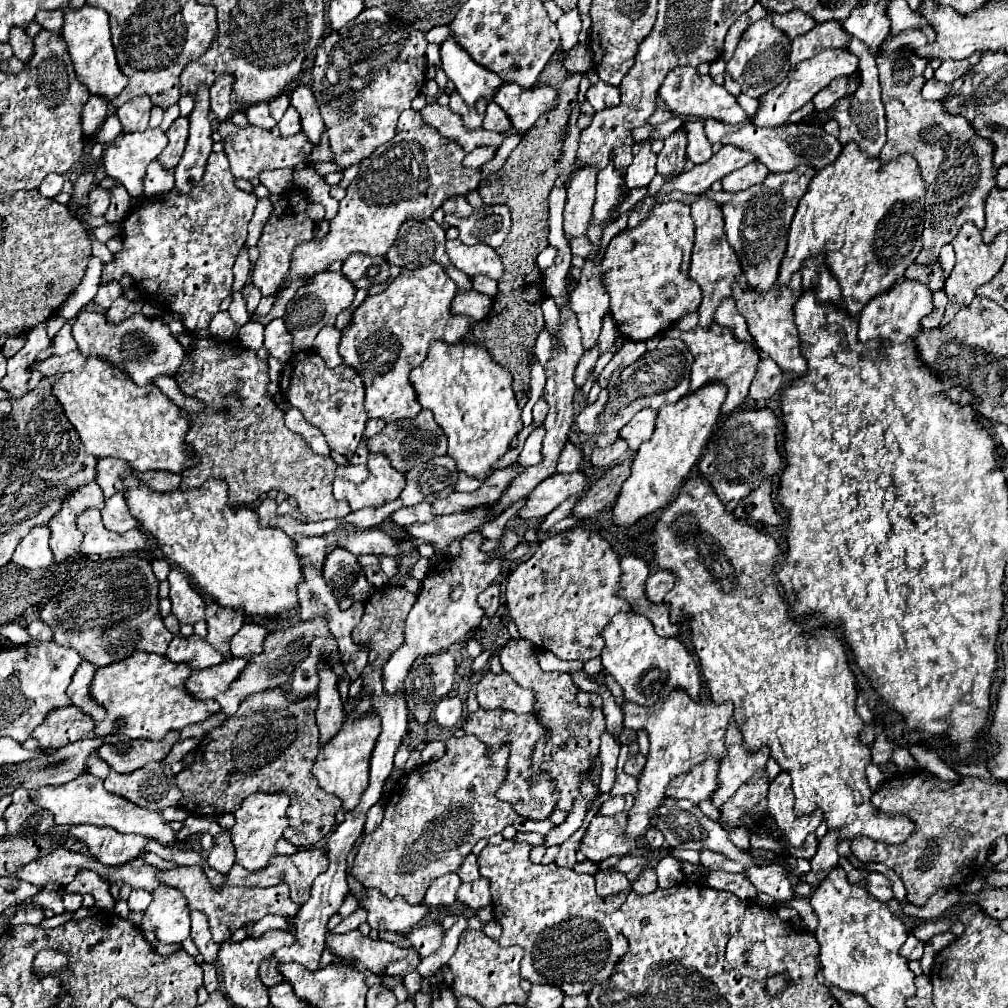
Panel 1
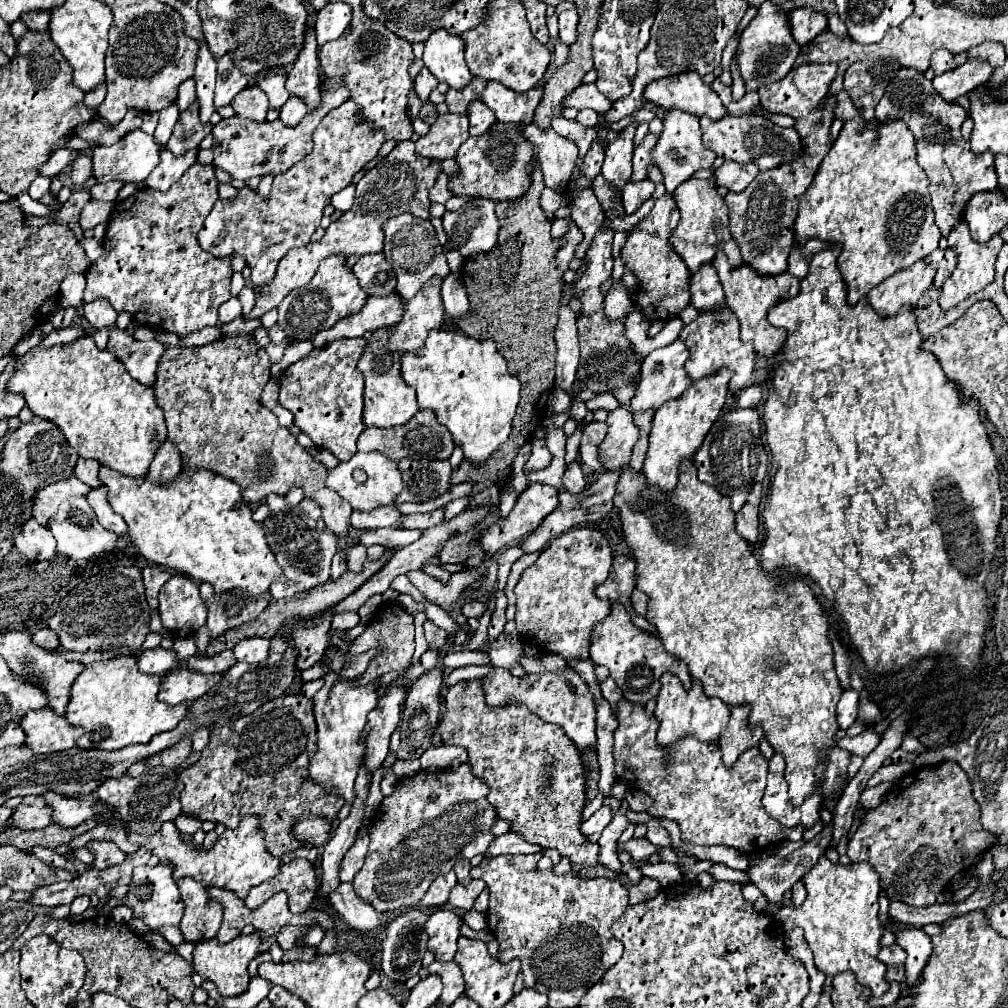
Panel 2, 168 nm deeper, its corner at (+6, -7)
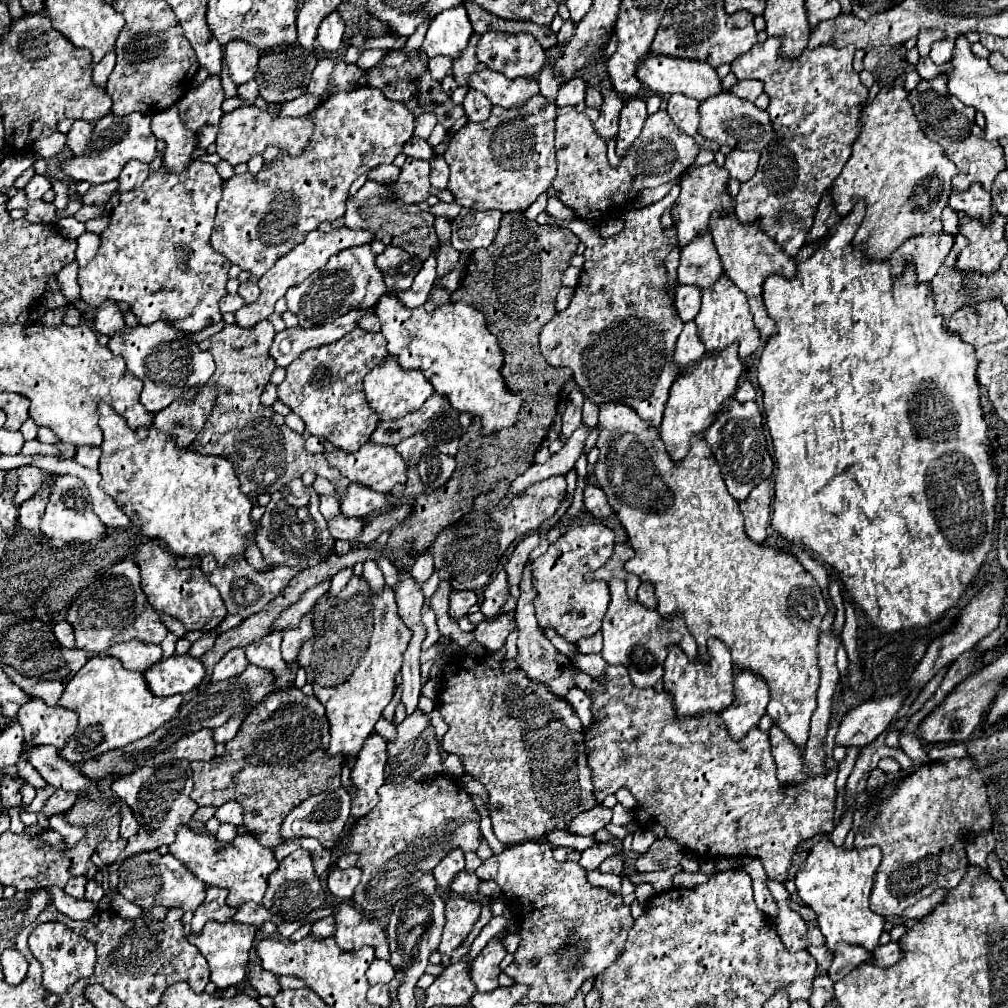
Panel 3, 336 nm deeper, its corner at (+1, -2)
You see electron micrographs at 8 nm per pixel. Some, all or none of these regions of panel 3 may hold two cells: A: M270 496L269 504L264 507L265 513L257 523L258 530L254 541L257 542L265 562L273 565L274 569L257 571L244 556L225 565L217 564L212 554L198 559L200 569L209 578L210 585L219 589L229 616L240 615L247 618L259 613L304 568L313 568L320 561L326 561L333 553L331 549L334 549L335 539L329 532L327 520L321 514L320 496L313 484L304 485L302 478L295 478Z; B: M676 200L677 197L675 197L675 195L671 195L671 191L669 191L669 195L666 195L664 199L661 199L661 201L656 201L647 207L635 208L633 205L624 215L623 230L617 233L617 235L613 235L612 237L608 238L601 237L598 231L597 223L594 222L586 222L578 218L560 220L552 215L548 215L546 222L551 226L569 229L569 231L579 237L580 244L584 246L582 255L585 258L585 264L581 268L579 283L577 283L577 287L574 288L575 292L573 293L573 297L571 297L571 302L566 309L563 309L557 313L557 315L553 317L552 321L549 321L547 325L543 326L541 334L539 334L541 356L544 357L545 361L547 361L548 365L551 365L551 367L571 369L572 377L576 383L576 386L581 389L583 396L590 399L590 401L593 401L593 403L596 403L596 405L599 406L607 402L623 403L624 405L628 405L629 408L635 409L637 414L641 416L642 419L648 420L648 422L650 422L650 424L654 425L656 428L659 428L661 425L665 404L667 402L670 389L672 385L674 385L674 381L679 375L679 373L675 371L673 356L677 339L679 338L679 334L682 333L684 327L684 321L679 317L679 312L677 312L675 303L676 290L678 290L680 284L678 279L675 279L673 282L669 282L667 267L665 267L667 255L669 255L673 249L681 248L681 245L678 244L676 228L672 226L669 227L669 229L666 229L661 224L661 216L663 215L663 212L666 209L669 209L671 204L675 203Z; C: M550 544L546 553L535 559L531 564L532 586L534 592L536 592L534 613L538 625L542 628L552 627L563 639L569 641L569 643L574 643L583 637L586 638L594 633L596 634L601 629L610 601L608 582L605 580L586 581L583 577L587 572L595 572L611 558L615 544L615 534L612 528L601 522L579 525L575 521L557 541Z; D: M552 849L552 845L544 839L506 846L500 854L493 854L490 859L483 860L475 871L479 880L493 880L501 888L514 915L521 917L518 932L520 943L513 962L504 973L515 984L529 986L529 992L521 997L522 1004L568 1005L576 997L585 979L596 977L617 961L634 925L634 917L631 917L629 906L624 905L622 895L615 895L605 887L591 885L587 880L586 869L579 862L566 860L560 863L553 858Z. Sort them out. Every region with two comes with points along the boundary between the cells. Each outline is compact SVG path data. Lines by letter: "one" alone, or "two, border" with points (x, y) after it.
A: two, border (274, 566), (291, 565), (303, 568)
B: one
C: one
D: one

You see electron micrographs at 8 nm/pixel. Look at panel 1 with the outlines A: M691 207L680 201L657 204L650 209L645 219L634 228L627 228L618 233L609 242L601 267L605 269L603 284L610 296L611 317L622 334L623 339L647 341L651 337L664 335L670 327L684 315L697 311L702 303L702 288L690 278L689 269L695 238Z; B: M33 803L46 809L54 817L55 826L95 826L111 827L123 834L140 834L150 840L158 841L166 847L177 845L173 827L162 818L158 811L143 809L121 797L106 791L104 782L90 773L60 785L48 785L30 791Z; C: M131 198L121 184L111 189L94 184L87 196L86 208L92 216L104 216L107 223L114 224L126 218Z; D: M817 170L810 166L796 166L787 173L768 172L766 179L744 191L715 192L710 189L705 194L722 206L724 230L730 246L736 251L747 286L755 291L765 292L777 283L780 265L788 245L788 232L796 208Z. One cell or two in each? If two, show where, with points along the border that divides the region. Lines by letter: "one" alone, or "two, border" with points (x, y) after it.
A: one
B: one
C: two, border (110, 189), (110, 200), (104, 215)
D: one

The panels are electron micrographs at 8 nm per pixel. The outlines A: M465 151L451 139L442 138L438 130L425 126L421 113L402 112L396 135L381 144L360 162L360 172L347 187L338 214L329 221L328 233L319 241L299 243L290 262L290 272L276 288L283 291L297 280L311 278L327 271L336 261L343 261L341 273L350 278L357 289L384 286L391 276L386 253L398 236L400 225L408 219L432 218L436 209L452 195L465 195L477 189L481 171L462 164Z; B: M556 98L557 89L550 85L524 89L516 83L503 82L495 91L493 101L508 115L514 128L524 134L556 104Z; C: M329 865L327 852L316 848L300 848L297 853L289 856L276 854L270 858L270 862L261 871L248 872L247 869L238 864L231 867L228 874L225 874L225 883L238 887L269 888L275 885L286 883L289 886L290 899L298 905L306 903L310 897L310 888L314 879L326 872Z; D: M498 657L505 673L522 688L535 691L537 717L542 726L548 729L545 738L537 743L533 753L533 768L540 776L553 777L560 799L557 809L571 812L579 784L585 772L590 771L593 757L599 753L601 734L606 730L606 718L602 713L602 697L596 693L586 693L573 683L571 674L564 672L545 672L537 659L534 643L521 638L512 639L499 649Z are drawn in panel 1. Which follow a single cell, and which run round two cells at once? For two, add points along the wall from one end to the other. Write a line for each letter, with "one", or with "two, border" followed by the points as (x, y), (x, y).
A: two, border (384, 256), (370, 256), (357, 251), (350, 254), (343, 261)
B: one
C: one
D: one

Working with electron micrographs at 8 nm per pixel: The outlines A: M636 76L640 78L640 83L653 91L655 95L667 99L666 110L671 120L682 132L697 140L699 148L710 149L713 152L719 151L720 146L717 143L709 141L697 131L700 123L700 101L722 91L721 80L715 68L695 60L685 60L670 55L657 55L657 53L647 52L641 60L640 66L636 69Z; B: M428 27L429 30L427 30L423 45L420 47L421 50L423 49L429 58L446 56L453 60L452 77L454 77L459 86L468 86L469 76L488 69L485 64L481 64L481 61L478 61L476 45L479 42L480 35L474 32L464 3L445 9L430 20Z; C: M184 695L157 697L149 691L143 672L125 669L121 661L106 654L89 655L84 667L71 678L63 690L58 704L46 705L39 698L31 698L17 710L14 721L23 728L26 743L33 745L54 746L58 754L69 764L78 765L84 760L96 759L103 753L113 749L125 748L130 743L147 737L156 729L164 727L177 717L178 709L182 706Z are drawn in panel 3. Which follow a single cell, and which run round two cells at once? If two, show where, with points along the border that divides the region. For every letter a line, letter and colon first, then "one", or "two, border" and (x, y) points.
A: two, border (667, 99), (671, 94), (680, 92), (699, 102)
B: two, border (473, 31), (468, 39), (467, 46), (453, 60)
C: two, border (57, 704), (70, 708), (77, 715), (76, 727), (58, 750)

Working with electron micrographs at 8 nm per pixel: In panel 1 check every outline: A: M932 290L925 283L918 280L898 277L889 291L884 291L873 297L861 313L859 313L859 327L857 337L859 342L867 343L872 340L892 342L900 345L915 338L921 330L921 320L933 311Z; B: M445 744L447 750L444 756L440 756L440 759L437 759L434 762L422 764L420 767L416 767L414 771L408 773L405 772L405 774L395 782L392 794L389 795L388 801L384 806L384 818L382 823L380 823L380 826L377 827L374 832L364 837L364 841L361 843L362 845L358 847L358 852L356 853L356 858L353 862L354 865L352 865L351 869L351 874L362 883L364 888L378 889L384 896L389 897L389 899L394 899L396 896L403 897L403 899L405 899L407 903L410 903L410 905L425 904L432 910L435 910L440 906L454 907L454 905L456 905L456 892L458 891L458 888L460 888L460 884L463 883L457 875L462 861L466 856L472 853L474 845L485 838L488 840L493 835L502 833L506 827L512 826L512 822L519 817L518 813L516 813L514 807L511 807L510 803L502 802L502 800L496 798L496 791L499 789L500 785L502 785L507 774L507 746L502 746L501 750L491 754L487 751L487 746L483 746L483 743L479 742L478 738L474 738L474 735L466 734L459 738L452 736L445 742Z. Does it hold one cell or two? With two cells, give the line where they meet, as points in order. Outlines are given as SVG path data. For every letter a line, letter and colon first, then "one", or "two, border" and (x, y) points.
A: one
B: two, border (456, 872), (447, 872), (438, 876), (425, 891), (423, 903)

